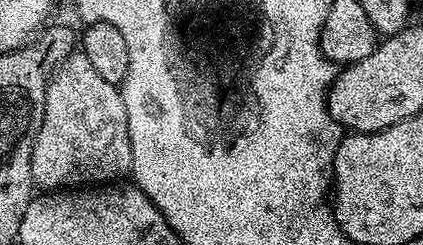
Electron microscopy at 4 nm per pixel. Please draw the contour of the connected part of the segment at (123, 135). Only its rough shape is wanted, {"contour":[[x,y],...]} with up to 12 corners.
{"contour":[[73,52],[32,149],[41,191],[132,169],[120,86]]}

